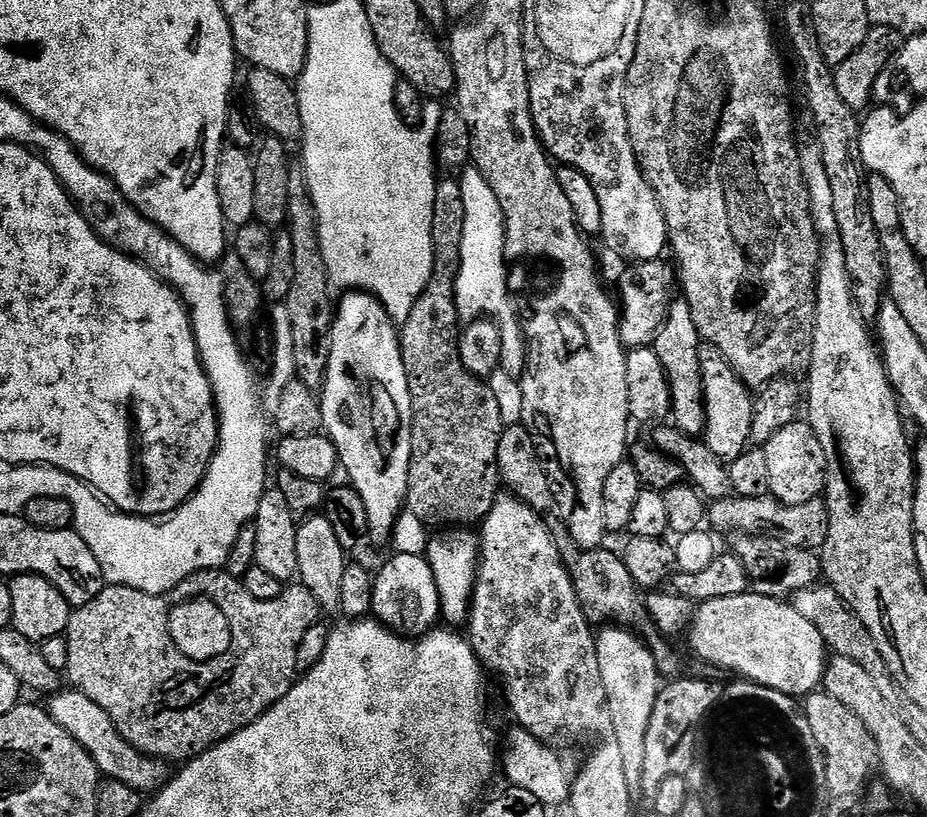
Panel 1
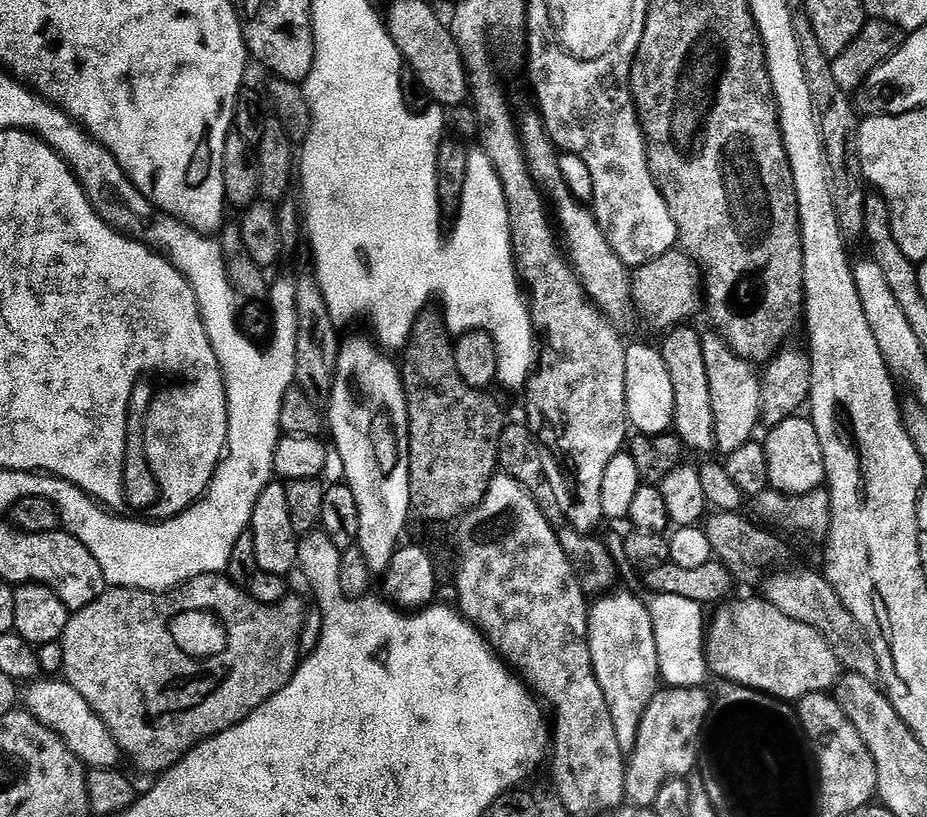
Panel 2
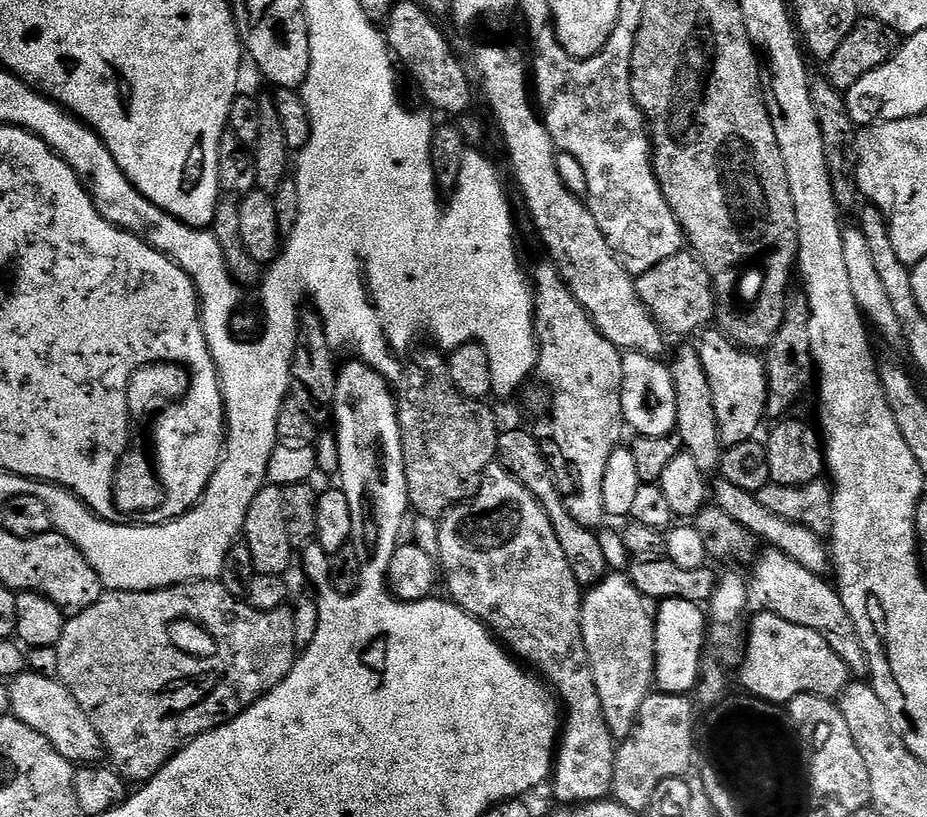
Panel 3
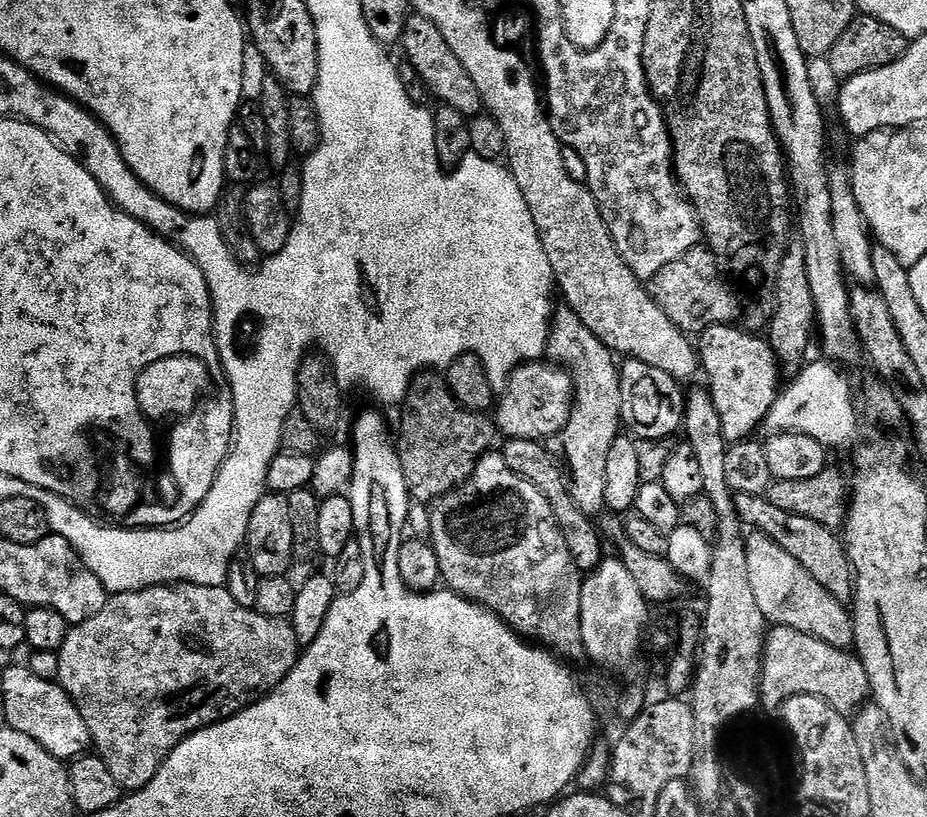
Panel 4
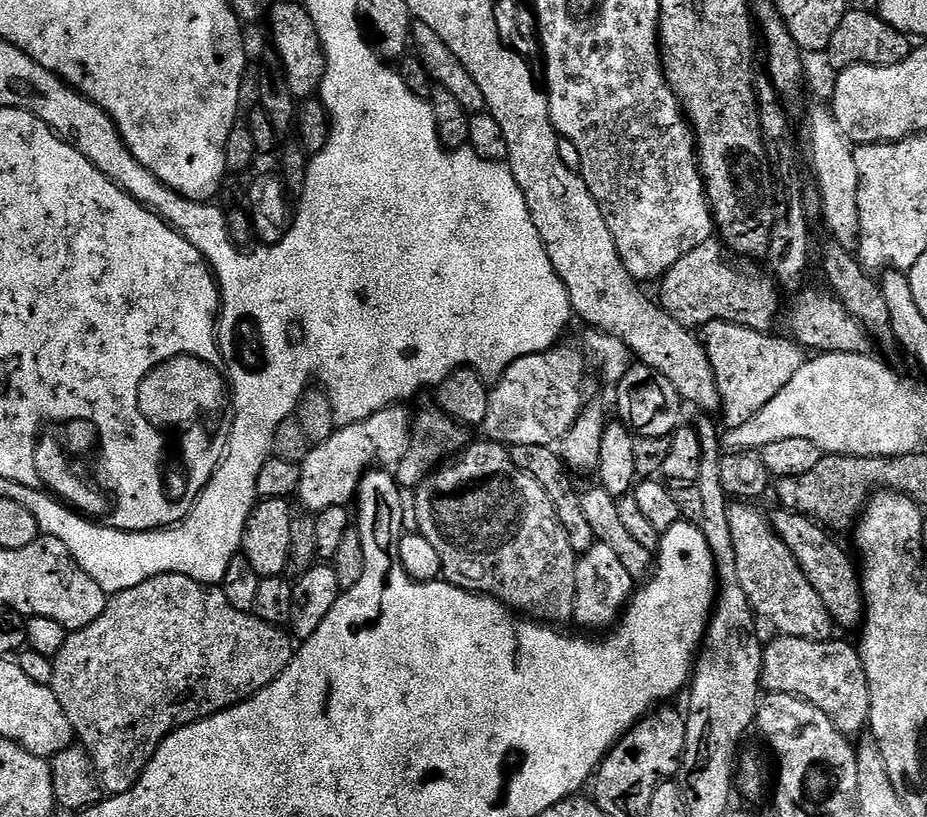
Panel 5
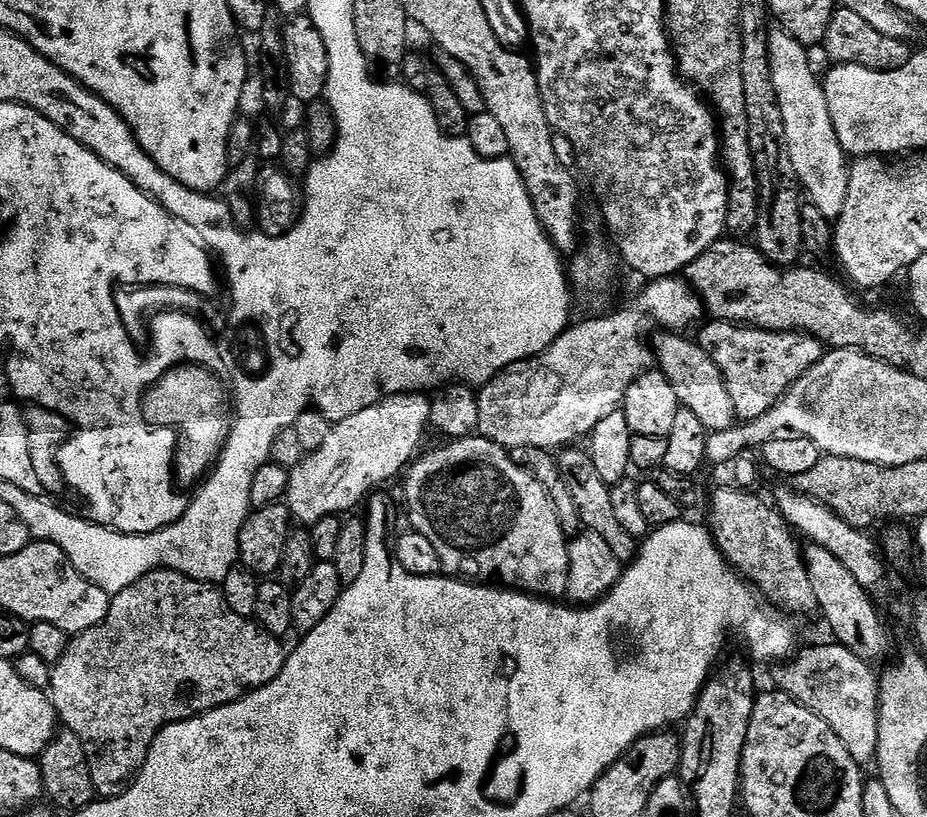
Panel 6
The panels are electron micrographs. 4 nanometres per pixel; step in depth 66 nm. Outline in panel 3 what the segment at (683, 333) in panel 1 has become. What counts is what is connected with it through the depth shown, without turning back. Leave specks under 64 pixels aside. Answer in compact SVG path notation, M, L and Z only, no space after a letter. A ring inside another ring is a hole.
M688 342L681 344L684 345L677 350L676 361L670 364L678 406L675 435L683 451L692 455L703 472L712 474L720 467L722 445L718 434L718 418L714 415L714 396L710 394L710 378L706 378L706 370L702 370L699 351L693 345L691 348Z

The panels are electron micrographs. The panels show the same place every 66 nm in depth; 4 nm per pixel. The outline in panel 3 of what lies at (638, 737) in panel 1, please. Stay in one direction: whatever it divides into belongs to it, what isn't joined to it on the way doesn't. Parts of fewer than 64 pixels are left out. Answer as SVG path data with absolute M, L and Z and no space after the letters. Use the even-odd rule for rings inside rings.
M615 574L605 576L599 584L593 584L583 593L580 621L586 654L590 658L590 670L594 674L594 686L598 686L598 698L602 698L602 714L606 718L606 726L610 726L612 737L619 742L627 738L630 730L634 730L642 702L646 702L646 698L654 691L656 622L649 601L645 600L631 579L627 575Z

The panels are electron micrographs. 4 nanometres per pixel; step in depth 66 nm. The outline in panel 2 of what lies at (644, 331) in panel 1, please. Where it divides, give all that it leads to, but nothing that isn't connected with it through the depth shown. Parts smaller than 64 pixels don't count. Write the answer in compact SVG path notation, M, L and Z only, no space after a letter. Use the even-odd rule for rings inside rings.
M673 250L654 258L645 264L635 265L630 276L630 304L636 312L659 334L689 323L688 320L696 311L702 308L702 277L696 264L683 251Z

